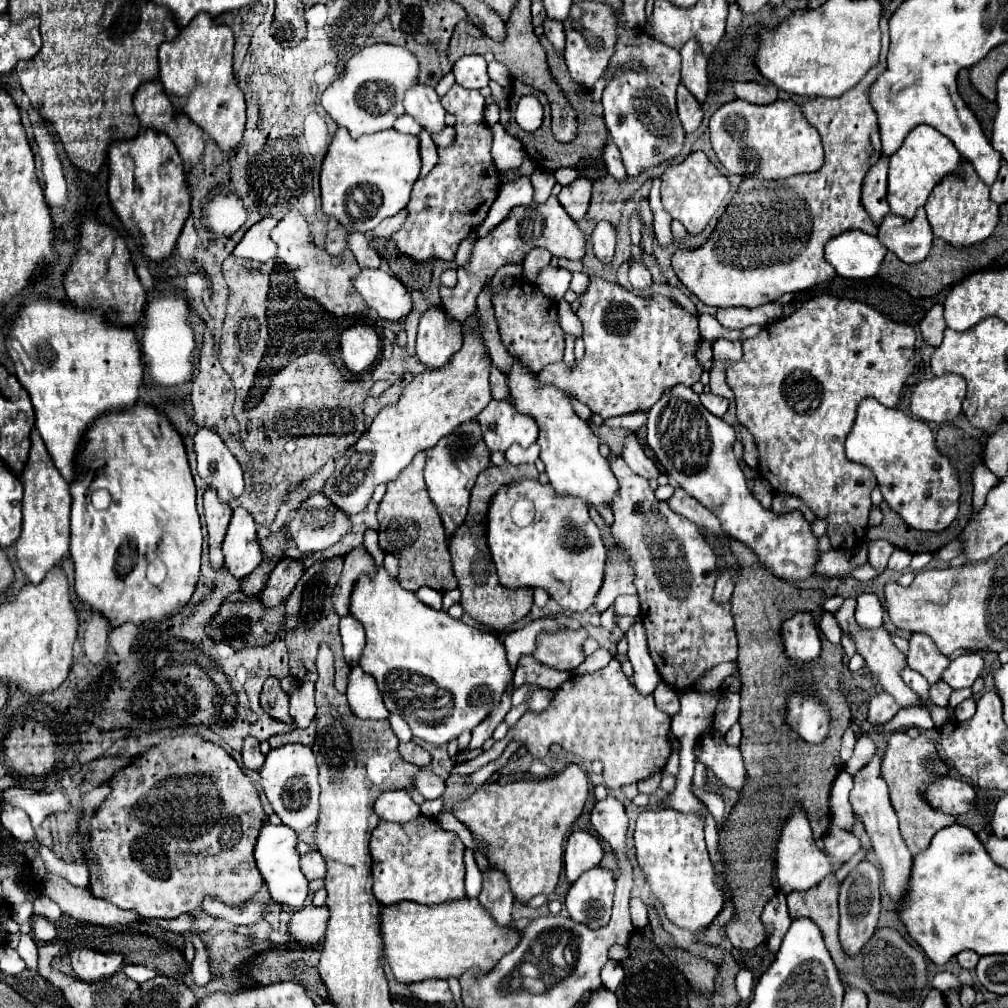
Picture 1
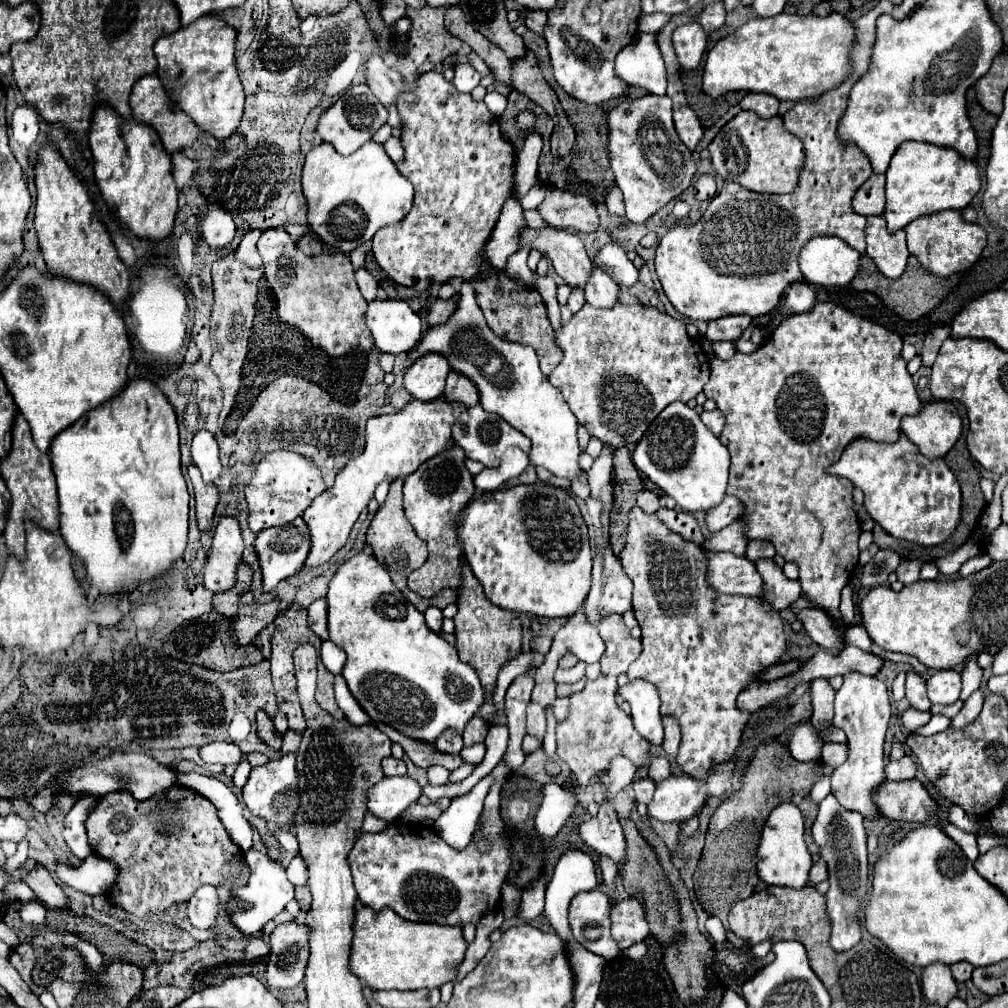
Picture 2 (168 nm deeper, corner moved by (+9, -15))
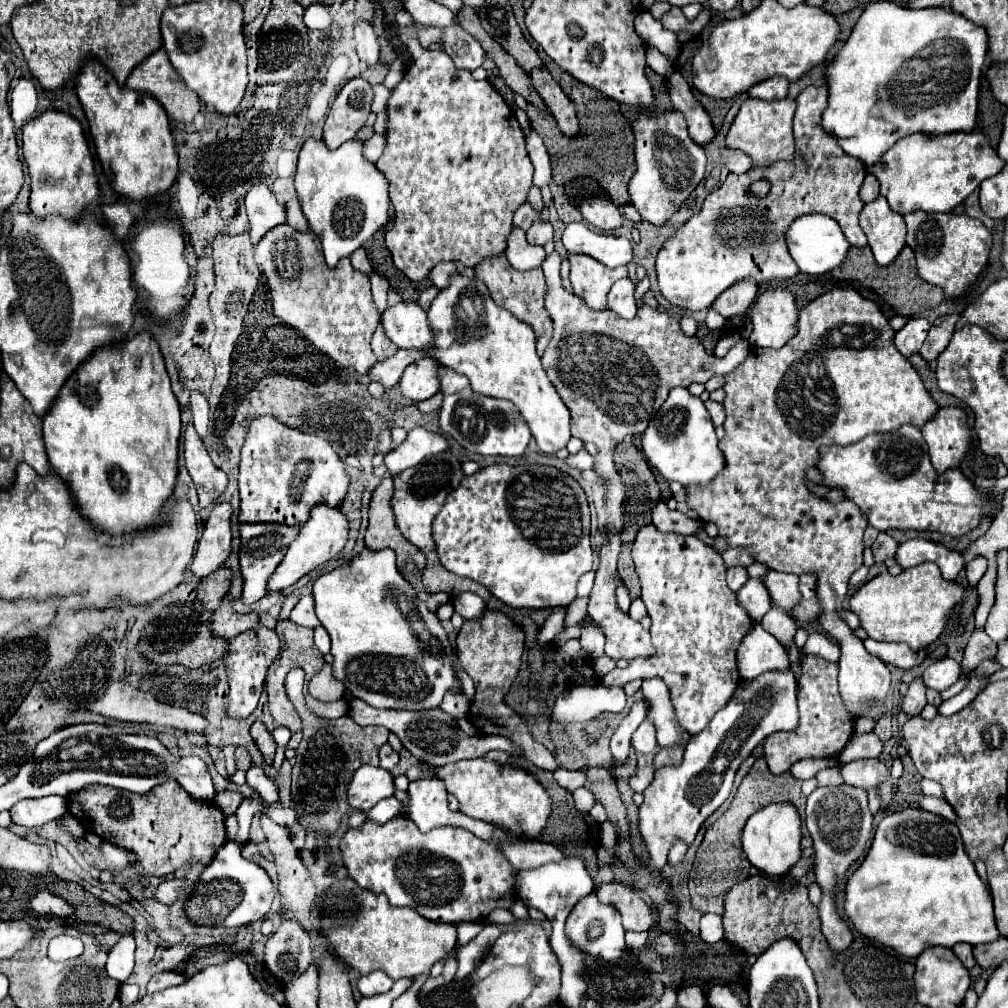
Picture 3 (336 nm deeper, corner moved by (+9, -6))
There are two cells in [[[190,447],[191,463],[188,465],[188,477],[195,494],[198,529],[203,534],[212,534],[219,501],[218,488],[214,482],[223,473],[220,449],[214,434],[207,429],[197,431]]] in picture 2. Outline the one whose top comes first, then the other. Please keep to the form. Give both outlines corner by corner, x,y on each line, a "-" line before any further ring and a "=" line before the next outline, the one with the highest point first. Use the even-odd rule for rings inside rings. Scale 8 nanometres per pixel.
207,429
197,431
190,446
190,461
199,470
207,484
214,484
223,473
220,449
214,434
=
193,463
188,465
188,472
195,494
198,529
203,534
212,534
215,525
214,516
219,501
218,488
214,484
207,484

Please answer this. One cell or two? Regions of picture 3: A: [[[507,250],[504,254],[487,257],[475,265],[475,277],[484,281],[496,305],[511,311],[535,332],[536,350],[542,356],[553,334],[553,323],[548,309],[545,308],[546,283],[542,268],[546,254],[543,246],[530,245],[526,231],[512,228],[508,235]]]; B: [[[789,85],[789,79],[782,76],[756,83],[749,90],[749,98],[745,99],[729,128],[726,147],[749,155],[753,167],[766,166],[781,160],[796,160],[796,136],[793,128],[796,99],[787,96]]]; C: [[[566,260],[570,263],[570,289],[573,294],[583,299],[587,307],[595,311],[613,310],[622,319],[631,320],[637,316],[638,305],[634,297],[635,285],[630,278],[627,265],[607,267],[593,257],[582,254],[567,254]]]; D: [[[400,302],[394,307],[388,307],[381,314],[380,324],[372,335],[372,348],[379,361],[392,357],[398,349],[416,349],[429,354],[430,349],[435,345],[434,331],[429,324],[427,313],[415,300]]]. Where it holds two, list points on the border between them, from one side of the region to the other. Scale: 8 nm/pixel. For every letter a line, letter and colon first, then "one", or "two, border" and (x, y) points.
A: two, border (504, 253), (507, 261), (519, 270), (541, 267)
B: two, border (749, 96), (764, 100), (787, 97)
C: two, border (626, 278), (619, 278), (610, 287), (607, 293), (607, 302), (610, 308)
D: two, border (381, 323), (386, 336), (398, 348)

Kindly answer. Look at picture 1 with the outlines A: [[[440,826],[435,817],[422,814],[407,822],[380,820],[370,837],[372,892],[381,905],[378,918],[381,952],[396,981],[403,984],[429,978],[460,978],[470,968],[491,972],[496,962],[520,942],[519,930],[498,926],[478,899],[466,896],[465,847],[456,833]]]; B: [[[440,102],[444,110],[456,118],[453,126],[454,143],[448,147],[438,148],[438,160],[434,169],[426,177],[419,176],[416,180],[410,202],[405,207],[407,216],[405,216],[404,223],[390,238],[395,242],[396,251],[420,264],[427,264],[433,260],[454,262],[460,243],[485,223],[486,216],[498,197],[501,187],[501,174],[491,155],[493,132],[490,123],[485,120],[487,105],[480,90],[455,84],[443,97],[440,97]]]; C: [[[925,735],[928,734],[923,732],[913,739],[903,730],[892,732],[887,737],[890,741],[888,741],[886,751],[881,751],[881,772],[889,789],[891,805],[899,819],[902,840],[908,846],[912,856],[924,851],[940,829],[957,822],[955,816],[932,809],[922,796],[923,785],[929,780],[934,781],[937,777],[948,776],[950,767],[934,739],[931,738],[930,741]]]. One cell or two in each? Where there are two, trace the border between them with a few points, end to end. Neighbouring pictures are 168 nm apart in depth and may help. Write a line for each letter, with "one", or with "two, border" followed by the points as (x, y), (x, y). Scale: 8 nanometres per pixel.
A: two, border (466, 897), (438, 904), (427, 905), (409, 900), (400, 900), (394, 904), (381, 906)
B: one
C: one

